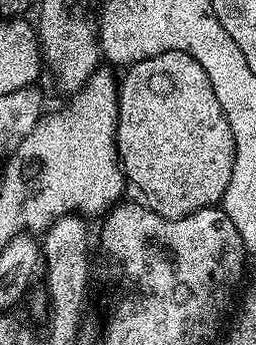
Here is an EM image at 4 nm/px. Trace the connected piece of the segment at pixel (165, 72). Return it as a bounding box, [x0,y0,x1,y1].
[117,51,235,217]

